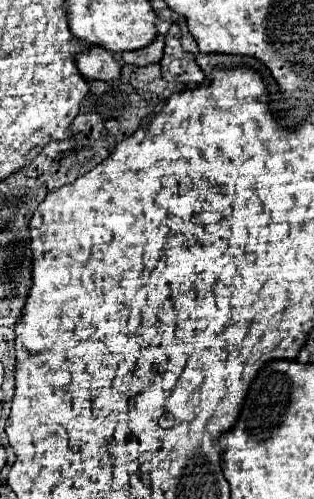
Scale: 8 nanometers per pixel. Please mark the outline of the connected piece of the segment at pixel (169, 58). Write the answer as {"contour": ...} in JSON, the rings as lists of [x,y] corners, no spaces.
{"contour":[[[171,24],[167,36],[165,36],[165,50],[163,50],[163,58],[159,62],[161,66],[161,72],[163,72],[163,78],[167,82],[175,80],[175,82],[193,82],[193,84],[199,84],[203,82],[203,72],[201,68],[197,66],[193,54],[185,52],[181,48],[181,28],[179,24]]]}

